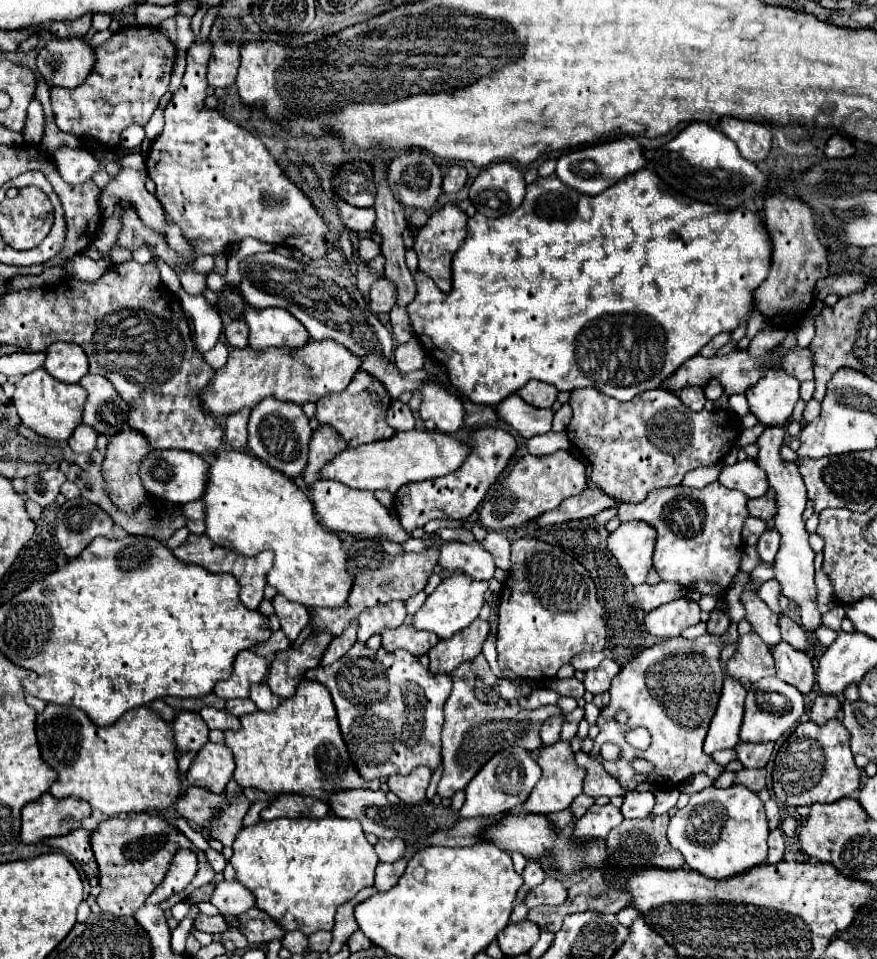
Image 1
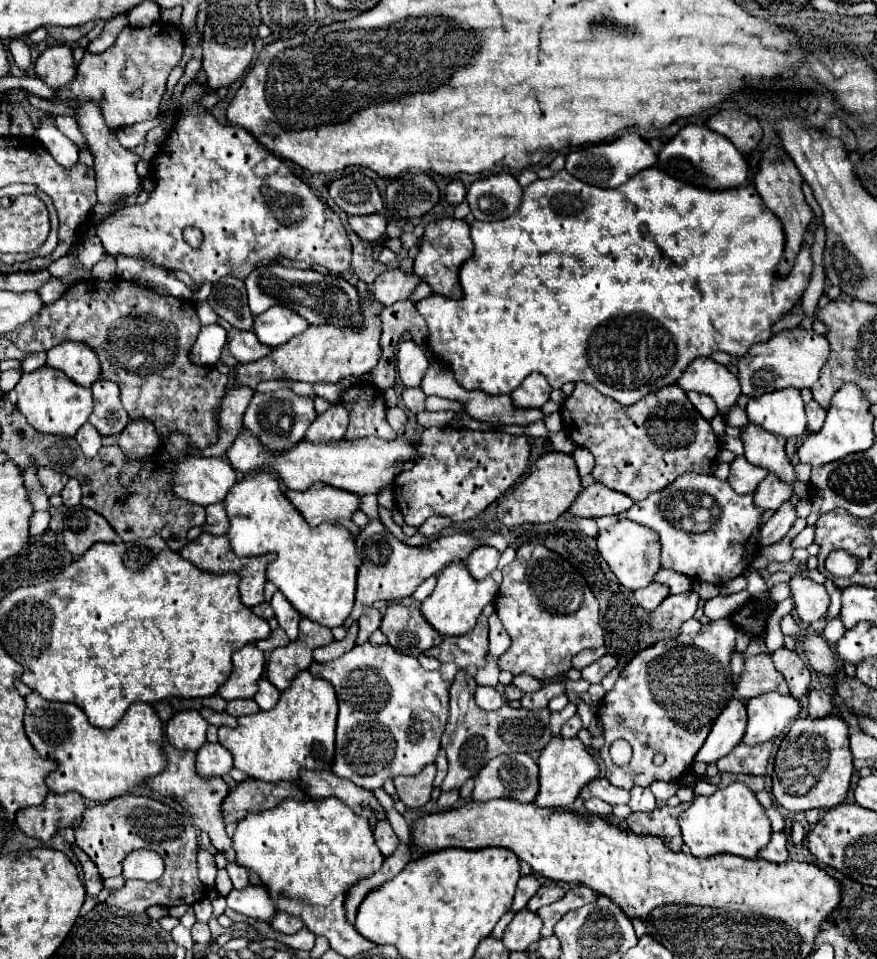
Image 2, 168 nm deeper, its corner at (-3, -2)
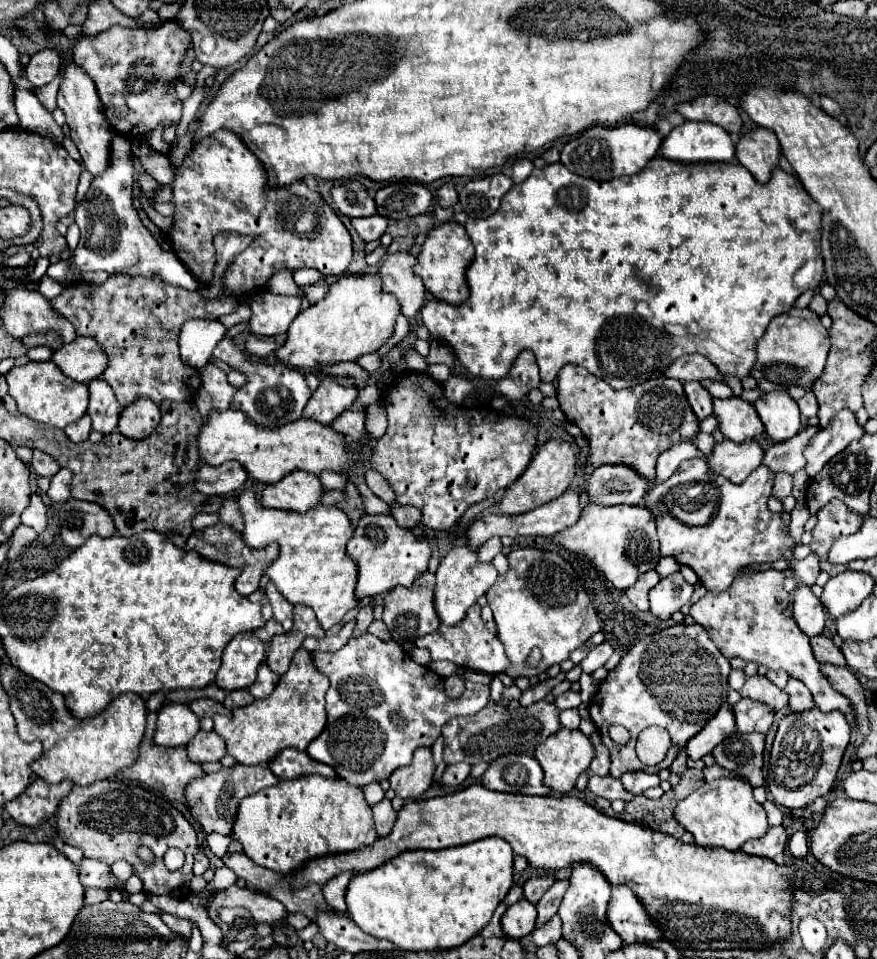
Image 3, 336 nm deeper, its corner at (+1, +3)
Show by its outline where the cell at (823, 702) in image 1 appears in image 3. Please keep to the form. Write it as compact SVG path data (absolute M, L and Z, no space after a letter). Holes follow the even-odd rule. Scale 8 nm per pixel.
M789 679L787 687L783 691L789 695L789 707L791 707L793 713L801 713L801 711L807 711L807 709L815 707L811 691L801 681Z

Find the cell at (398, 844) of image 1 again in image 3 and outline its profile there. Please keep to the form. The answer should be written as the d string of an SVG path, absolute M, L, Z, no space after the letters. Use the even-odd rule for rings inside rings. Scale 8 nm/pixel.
M385 797L381 799L377 805L373 805L373 817L375 817L375 829L377 829L377 835L379 837L385 837L389 835L393 823L395 823L395 809L391 807L391 801Z

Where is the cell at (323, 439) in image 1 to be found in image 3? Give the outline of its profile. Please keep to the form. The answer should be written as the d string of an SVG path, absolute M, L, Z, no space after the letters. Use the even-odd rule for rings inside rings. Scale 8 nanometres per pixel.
M325 377L321 379L319 387L313 391L311 399L303 409L305 419L315 419L323 425L329 425L335 417L339 417L347 405L353 403L357 397L355 387L343 387L335 379Z

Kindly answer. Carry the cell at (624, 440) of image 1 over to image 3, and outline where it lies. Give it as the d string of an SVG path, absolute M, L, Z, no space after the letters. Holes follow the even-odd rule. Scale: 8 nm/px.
M565 365L557 377L557 399L567 421L581 427L583 435L591 441L593 467L623 463L635 467L645 479L647 489L655 481L657 457L675 443L689 441L699 431L699 419L691 411L683 393L681 381L651 379L633 389L611 389L603 379L587 373L581 365Z

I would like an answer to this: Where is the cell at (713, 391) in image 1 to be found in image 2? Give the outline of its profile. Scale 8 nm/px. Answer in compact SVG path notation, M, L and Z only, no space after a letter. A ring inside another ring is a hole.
M695 358L691 366L683 372L677 384L687 392L695 390L699 394L707 394L715 400L717 412L725 418L735 400L741 394L739 380L725 366L713 362L711 358Z

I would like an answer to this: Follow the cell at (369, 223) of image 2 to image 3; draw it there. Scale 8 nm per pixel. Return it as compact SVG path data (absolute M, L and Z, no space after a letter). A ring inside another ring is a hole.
M371 215L371 217L359 217L359 219L353 219L351 221L357 235L363 239L363 241L375 241L379 239L385 229L387 229L387 219L385 217L379 217L379 215Z

